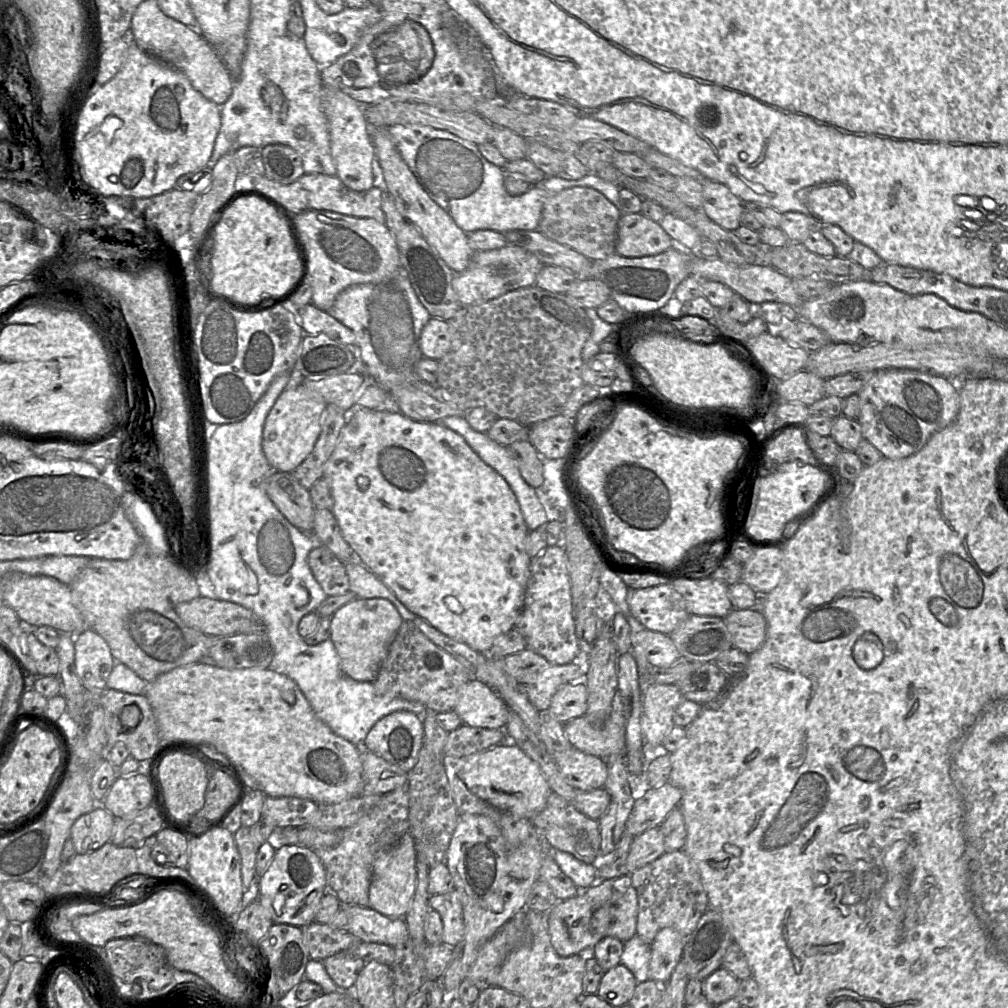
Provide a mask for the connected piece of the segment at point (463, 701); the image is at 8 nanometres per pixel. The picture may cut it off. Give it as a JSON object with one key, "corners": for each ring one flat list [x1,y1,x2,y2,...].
{"corners":[[471,678,459,689,454,711,463,724,472,727,504,729,510,709,487,684]]}

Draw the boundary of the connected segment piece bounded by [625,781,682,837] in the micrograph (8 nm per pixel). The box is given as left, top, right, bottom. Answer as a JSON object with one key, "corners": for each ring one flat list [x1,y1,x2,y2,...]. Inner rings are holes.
{"corners":[[670,781,653,787,635,801,625,825,625,833,637,837,660,826,667,815,680,804,681,790]]}

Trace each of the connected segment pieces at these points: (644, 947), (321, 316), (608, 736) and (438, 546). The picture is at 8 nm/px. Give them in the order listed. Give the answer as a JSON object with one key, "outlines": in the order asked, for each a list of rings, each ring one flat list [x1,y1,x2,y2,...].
{"outlines":[[[639,935,624,942,620,963,627,967,634,975,637,983,649,979,649,961,651,945]],[[313,303,299,308,297,313,305,333,310,335,324,333,340,343,357,348,354,332]],[[615,696,612,711,601,728,595,728,585,716,563,724,570,744,578,750,607,760,612,755,626,755,626,723,628,703]],[[365,407,357,408,353,413,349,414,347,417,347,422,341,430,337,444,324,465,323,476,325,477,331,488,333,496,333,507,332,512,338,522,341,533,345,541,350,545,350,547,356,553,356,558,363,566,374,573,394,594,395,596,408,608,409,611,417,616,425,619,430,625,435,627,437,630,445,634,446,636,467,644,471,648,481,653,488,653,492,647,494,639,500,634,507,632,508,630,515,627,520,612,524,604,524,597,526,591,526,584,529,576,529,567,531,563,531,557,526,551,526,537,529,533,529,529,524,521,523,514,517,498,506,480,496,472,492,467,487,465,467,444,464,438,454,432,453,430,445,427,441,422,418,422,412,420,400,413,388,412,388,411,376,411,367,409]]]}

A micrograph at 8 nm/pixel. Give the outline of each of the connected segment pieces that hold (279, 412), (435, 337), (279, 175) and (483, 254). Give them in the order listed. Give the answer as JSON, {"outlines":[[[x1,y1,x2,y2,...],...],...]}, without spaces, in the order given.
{"outlines":[[[304,385,285,389,269,411,262,433,262,450,278,472,293,472,311,453,322,427,326,402,320,394]],[[431,317,420,335,420,348,423,357,440,360,451,346,451,333,447,321]],[[266,145,261,150,261,157,265,176,270,180,288,185,304,175,301,156,287,145]],[[512,244,499,249,475,251,468,267,461,273,455,273,452,286,463,306,481,304,507,292,535,285,543,266,533,253]]]}

